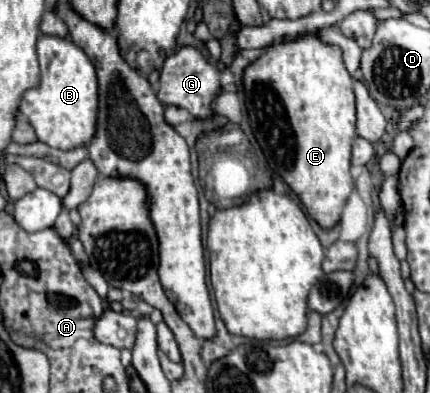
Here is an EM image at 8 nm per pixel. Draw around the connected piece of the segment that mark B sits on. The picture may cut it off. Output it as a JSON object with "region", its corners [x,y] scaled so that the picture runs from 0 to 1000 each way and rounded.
{"region":[[[109,87],[91,92],[86,137],[95,148],[95,214],[53,239],[44,285],[81,326],[81,341],[95,361],[142,382],[202,372],[226,331],[230,265],[230,214],[216,158],[160,97]]]}

